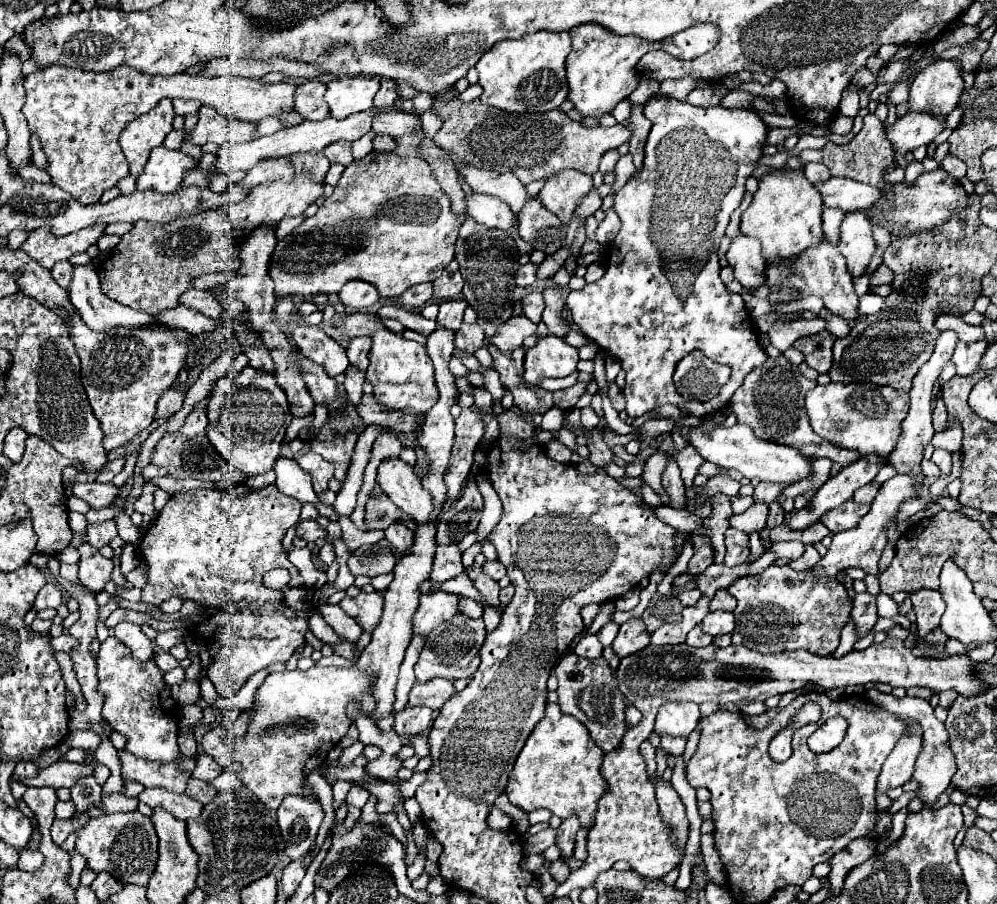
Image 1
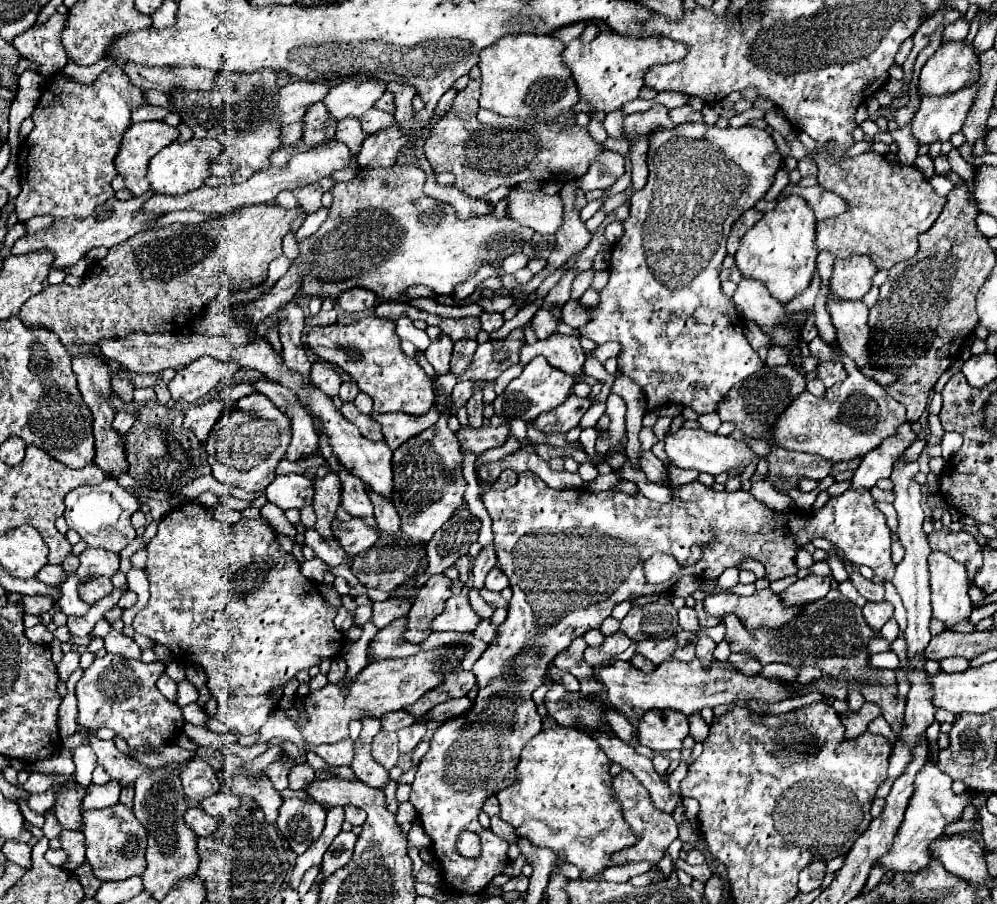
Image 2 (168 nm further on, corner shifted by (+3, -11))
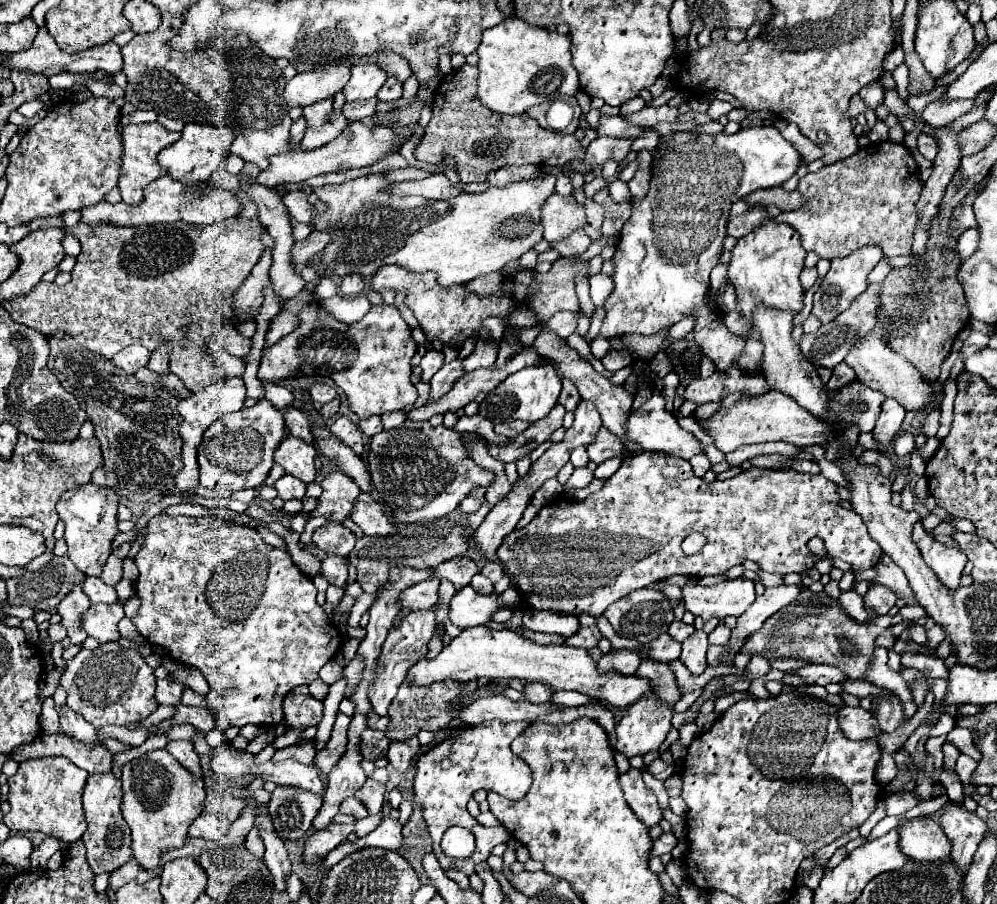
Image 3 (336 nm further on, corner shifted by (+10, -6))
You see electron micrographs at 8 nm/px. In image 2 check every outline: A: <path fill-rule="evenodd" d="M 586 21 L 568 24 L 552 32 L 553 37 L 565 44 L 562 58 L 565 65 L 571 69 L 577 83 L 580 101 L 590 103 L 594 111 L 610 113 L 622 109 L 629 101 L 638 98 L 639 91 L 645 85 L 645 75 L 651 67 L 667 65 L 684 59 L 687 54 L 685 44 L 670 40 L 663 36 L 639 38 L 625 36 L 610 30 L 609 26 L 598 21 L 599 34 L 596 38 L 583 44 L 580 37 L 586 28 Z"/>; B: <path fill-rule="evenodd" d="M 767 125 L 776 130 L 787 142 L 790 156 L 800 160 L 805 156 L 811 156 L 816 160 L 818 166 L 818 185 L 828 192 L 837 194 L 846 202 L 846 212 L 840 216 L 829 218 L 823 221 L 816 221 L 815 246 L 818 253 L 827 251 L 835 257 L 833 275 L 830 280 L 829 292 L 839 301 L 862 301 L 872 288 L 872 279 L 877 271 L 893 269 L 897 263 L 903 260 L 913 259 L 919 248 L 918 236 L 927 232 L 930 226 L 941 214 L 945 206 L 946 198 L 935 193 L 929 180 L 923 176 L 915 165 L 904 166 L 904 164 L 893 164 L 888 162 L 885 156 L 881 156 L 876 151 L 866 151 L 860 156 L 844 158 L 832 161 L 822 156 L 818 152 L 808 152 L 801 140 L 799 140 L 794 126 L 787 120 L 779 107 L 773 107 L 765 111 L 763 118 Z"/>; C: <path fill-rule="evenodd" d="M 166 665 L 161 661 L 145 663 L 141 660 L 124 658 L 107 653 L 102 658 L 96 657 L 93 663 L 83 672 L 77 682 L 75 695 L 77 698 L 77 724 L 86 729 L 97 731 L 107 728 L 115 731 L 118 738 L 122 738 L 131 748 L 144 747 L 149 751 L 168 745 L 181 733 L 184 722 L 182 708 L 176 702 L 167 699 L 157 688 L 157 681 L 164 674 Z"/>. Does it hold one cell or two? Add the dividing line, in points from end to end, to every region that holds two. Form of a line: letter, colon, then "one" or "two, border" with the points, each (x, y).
A: one
B: two, border (836, 259), (848, 258), (854, 254), (867, 254), (878, 269)
C: one

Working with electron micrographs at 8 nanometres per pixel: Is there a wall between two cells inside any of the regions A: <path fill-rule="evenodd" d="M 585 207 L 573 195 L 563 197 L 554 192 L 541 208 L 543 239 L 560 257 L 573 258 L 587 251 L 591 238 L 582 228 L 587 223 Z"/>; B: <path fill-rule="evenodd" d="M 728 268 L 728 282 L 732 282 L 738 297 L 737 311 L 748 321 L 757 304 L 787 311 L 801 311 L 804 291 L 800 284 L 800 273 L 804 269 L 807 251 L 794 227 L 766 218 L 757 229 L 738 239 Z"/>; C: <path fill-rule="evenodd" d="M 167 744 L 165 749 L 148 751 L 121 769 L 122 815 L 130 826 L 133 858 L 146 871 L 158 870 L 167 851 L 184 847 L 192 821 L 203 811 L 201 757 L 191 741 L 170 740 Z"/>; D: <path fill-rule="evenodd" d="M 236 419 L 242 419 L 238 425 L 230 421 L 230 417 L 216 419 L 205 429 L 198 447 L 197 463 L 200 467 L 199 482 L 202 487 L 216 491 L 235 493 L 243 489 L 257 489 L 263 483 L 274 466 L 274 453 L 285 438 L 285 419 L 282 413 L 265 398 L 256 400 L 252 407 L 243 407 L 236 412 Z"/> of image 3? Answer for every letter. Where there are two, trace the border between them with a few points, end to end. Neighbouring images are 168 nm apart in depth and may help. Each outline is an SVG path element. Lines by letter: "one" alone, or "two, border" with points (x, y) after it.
A: two, border (581, 228), (575, 229), (560, 241), (555, 241), (551, 244)
B: one
C: two, border (165, 750), (196, 778), (202, 780)
D: one

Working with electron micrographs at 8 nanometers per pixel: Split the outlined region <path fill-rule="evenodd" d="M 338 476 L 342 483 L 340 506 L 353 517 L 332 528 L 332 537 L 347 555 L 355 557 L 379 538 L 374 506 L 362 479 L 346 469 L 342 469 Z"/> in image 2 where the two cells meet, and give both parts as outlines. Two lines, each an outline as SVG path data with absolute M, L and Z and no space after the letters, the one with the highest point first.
M342 469L338 473L342 483L341 507L351 516L363 519L370 529L378 531L374 517L374 506L371 503L366 490L367 484L359 479L357 475L352 475L350 471Z
M352 517L348 522L340 522L332 528L332 537L347 555L355 557L376 542L379 532L370 529L363 519Z

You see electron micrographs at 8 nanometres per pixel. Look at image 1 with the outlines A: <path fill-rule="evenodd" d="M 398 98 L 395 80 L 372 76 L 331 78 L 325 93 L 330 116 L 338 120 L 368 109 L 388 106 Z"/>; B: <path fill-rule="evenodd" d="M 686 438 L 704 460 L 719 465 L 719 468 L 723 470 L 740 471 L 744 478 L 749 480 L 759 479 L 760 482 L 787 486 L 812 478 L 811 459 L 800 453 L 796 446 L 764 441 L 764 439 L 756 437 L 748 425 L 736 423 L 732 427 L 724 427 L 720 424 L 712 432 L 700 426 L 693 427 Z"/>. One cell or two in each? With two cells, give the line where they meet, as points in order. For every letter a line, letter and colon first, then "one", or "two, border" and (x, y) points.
A: two, border (381, 78), (379, 88), (372, 100), (373, 107)
B: one

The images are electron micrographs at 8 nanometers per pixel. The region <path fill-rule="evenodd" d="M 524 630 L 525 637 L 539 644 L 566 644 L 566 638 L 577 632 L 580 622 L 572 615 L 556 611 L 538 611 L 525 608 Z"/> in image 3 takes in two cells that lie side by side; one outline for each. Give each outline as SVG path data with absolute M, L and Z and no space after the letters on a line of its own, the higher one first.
M527 607L523 622L524 628L532 632L558 633L566 638L574 635L581 626L578 619L572 615L556 611L538 611Z
M524 628L522 631L525 637L530 640L534 640L535 643L539 644L555 644L563 643L566 644L566 637L558 633L544 633L544 632L532 632L532 630Z

